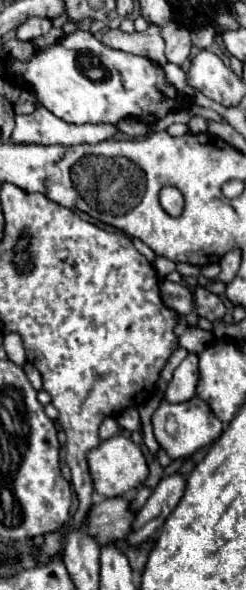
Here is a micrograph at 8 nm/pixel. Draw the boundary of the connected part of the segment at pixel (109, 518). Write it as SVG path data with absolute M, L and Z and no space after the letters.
M105 498L97 502L87 516L85 532L95 536L101 546L113 540L123 540L131 532L135 520L135 512L129 510L129 504L131 502L125 498Z

